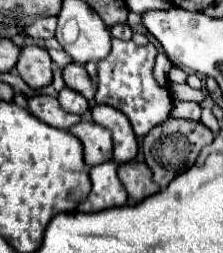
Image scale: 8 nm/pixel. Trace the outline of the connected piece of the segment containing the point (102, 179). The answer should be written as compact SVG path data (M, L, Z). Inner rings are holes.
M113 160L91 168L89 178L91 178L93 188L87 200L77 206L79 212L95 212L95 210L105 210L111 206L127 204L127 192L121 180L117 178L117 164Z

